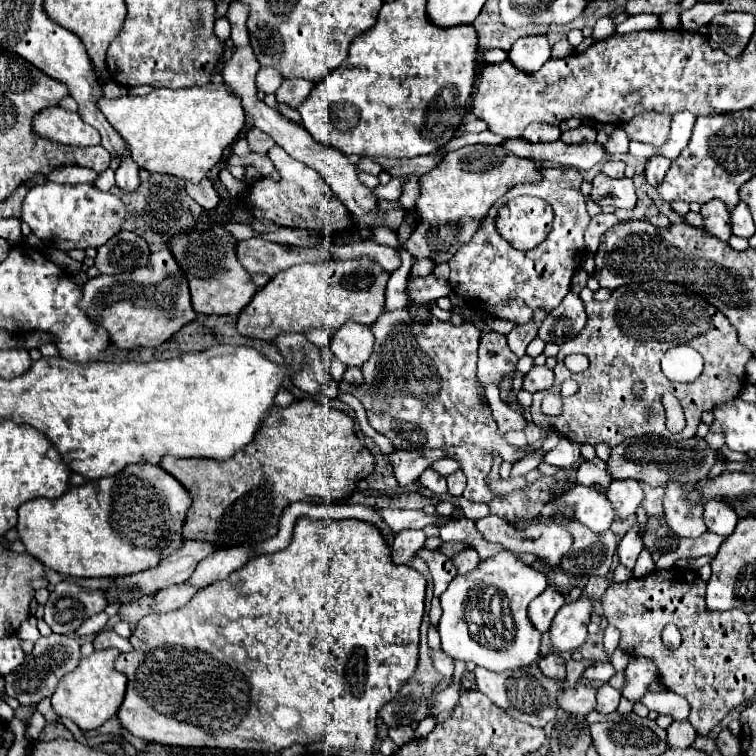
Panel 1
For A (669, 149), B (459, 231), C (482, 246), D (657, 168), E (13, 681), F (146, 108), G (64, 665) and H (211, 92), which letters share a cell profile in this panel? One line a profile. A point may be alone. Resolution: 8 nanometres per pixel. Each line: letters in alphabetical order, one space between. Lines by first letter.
A
B
C
D
E G
F H

